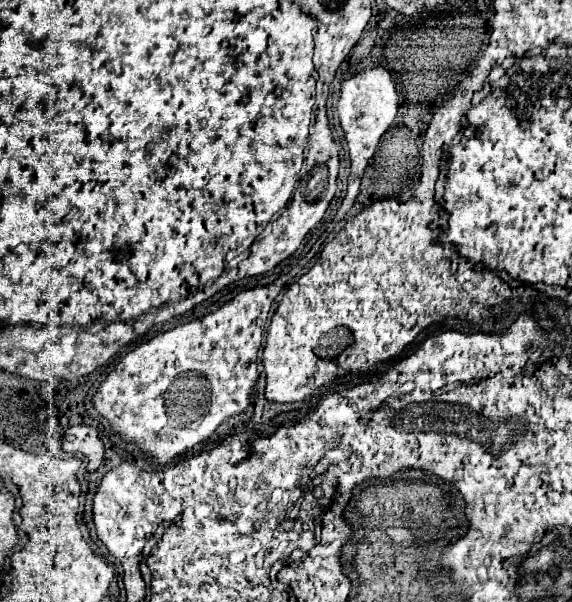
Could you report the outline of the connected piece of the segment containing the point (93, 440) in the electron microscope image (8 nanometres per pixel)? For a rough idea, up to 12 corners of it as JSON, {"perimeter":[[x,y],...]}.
{"perimeter":[[72,426],[58,442],[86,458],[86,472],[102,464],[104,446],[92,426]]}

